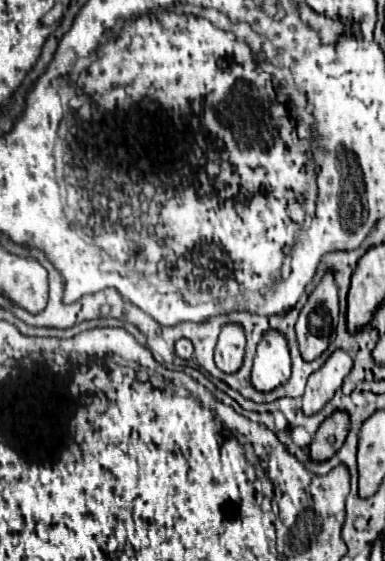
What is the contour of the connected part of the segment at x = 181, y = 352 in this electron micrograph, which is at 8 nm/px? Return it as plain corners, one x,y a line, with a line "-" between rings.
180,338
180,340
176,342
176,354
178,354
180,358
190,360
190,358
192,358
192,352
194,352
194,346
192,346
192,342
190,342
188,338

